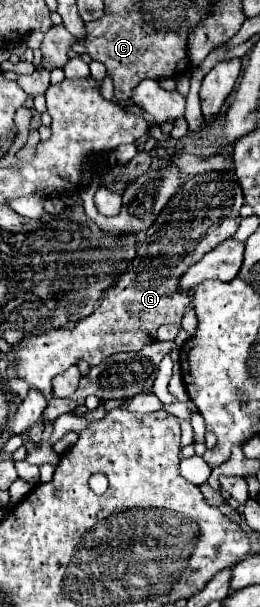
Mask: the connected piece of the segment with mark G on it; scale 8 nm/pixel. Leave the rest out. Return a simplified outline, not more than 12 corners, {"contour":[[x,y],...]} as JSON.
{"contour":[[188,175],[128,271],[74,329],[16,347],[22,381],[52,399],[60,371],[140,351],[180,323],[184,267],[230,239],[242,187]]}

